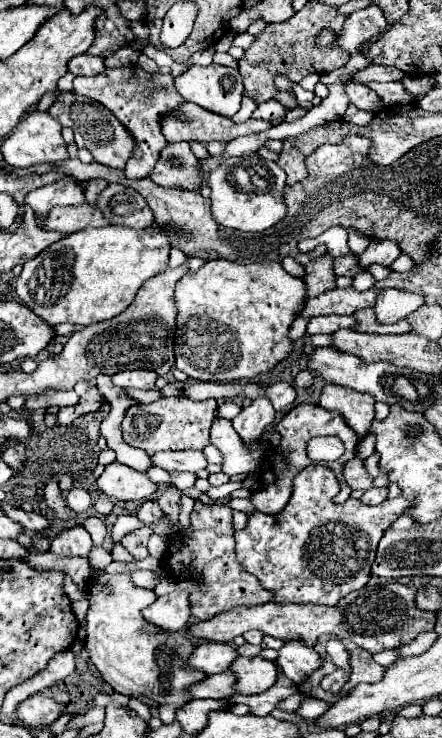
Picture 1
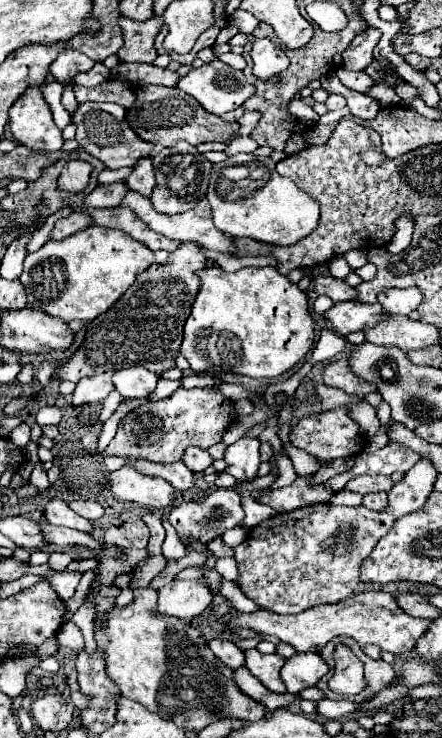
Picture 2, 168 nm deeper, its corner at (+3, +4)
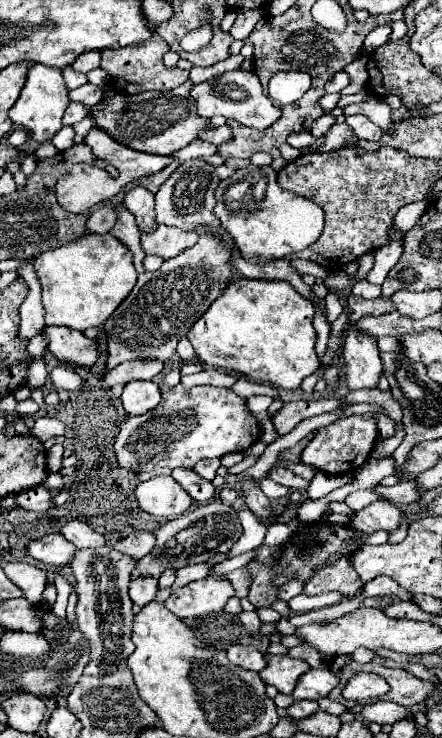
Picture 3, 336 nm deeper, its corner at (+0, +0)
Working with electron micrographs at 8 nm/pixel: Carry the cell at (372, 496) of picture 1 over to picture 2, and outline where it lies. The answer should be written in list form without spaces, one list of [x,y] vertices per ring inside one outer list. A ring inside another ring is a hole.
[[[369,493],[363,497],[363,505],[375,511],[381,511],[387,505],[387,493]]]

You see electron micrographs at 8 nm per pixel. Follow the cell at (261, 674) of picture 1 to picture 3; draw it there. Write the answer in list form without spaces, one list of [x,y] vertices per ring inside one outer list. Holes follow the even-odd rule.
[[[266,655],[266,669],[260,671],[262,681],[268,685],[274,685],[280,693],[290,695],[292,689],[296,687],[298,677],[302,677],[310,665],[302,659],[292,659],[288,655]]]

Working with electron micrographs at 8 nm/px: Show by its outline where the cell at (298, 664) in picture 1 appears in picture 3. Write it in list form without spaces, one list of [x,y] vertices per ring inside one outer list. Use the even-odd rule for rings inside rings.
[[[310,669],[304,677],[298,679],[298,685],[292,693],[294,699],[322,699],[328,697],[330,691],[340,683],[340,679],[328,669]]]

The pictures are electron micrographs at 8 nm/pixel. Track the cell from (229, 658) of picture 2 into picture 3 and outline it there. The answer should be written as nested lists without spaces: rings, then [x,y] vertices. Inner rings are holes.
[[[232,645],[228,649],[228,659],[230,659],[230,663],[234,663],[238,667],[244,667],[244,669],[250,669],[256,673],[260,669],[264,669],[264,665],[266,665],[264,655],[252,645]]]

